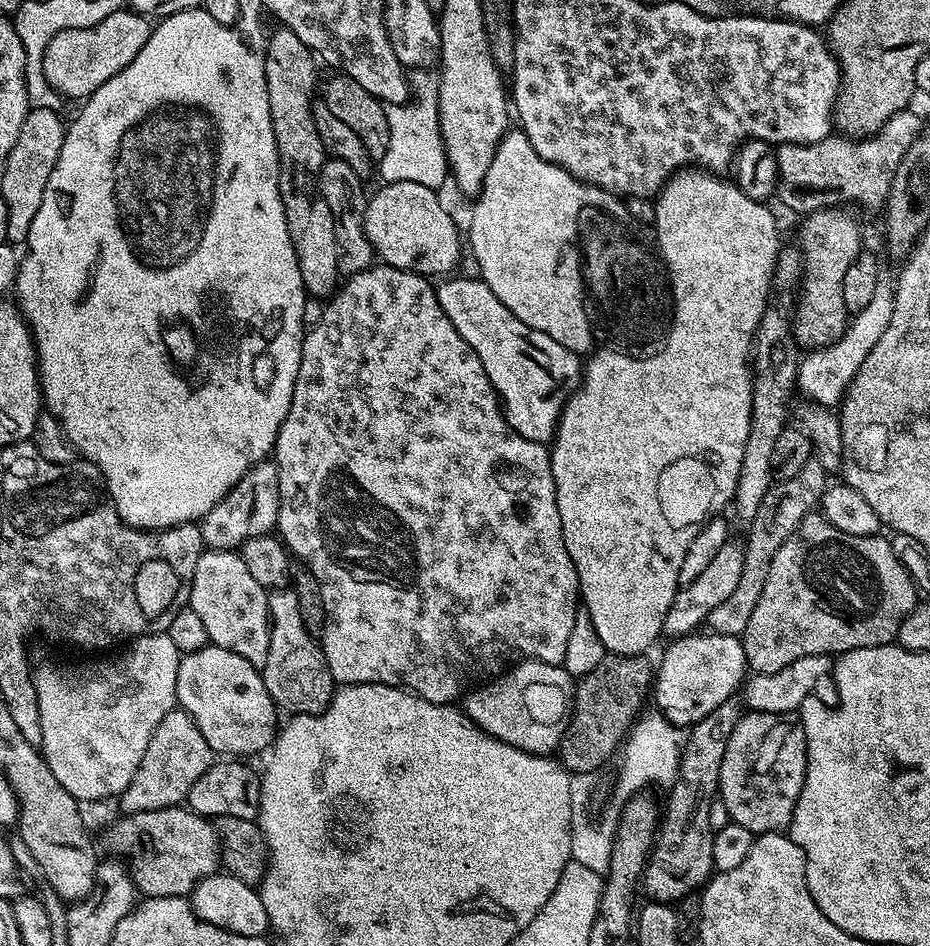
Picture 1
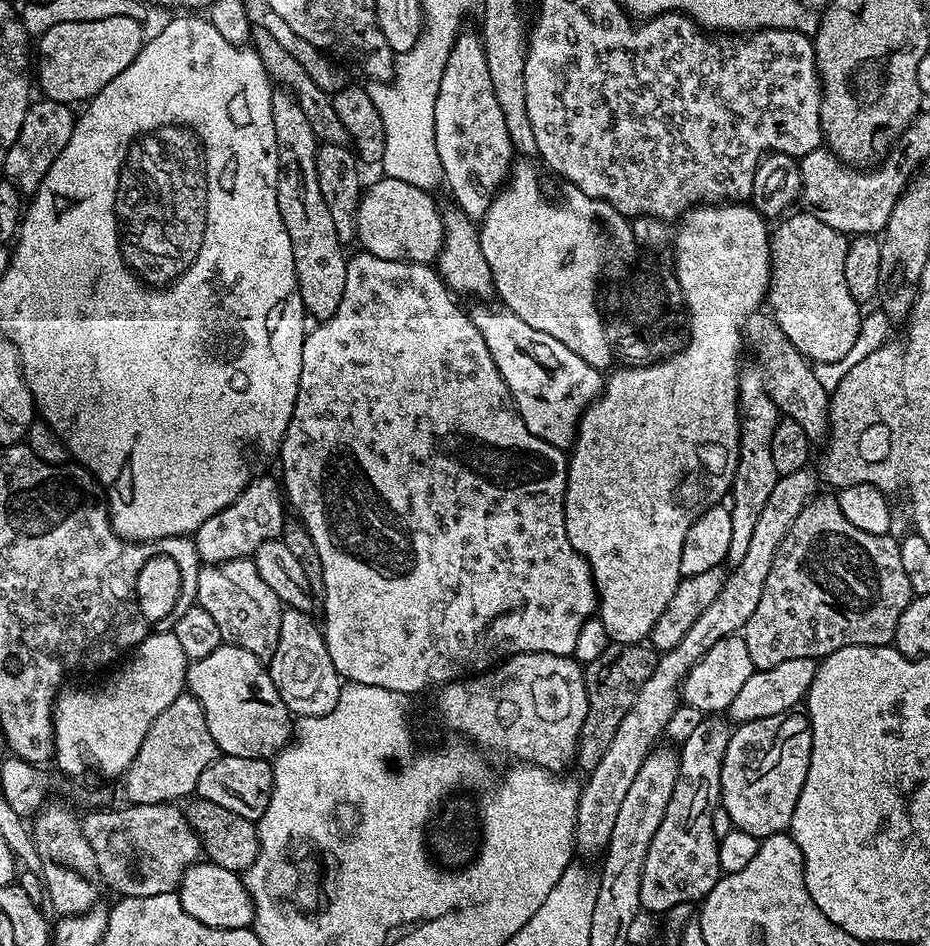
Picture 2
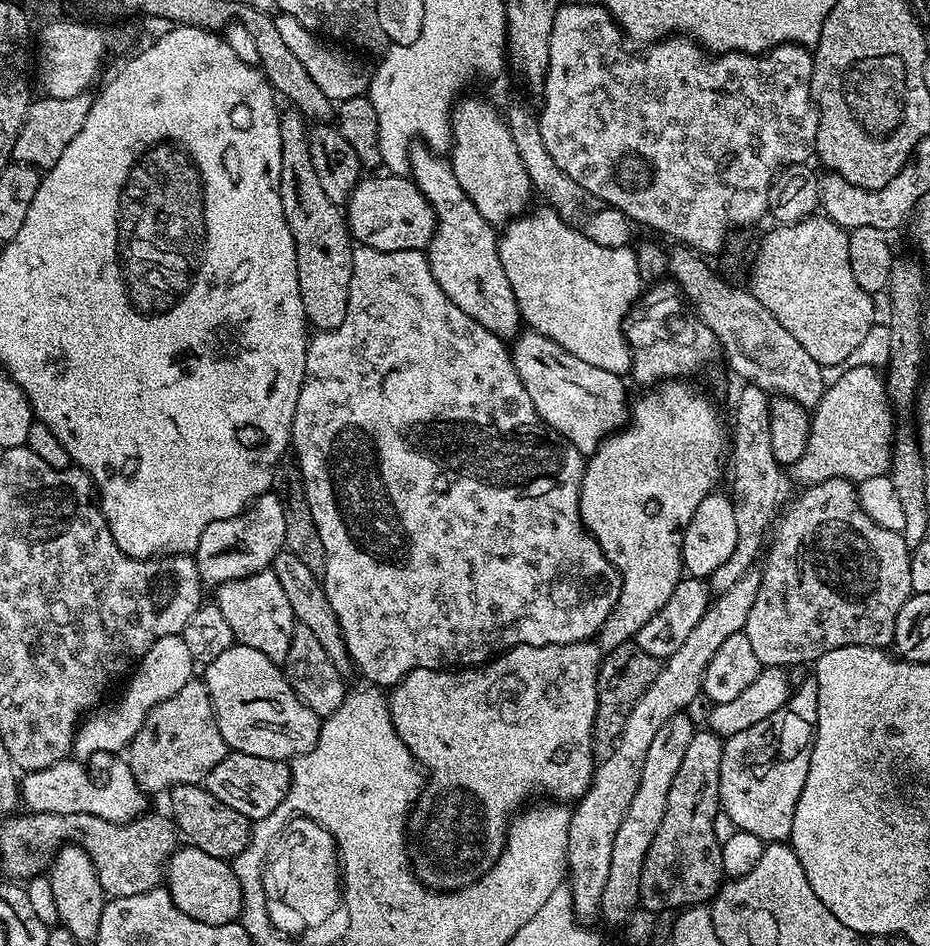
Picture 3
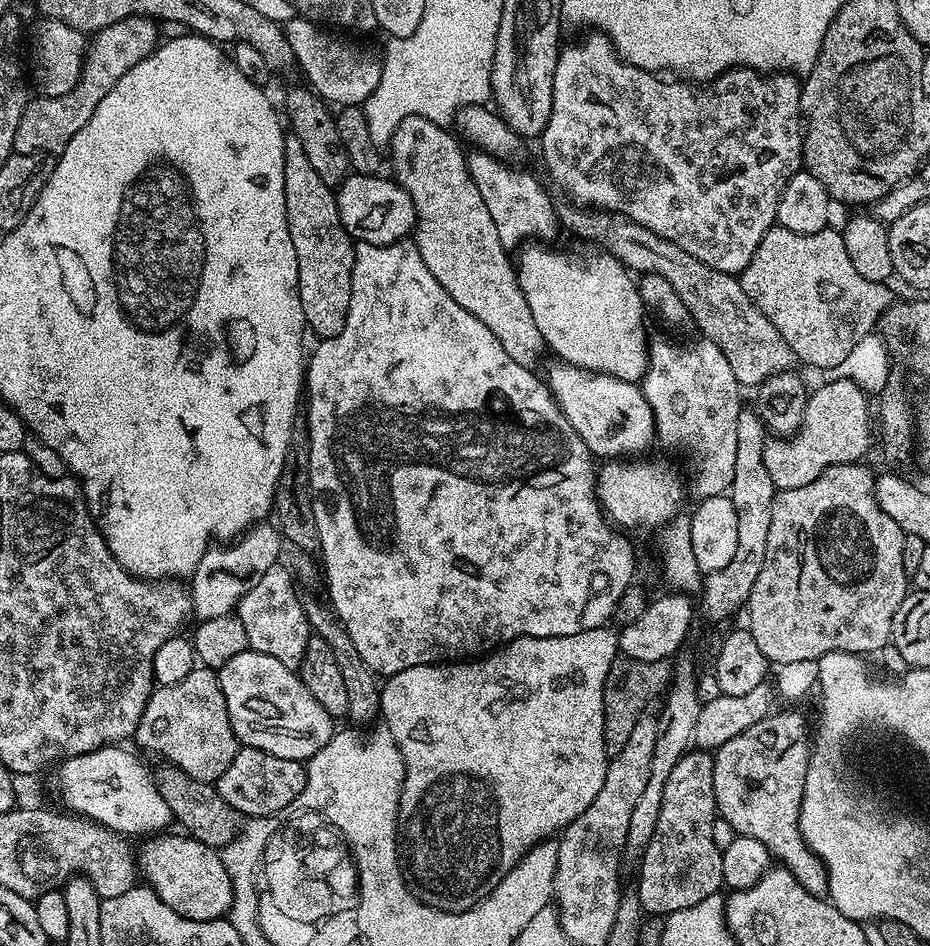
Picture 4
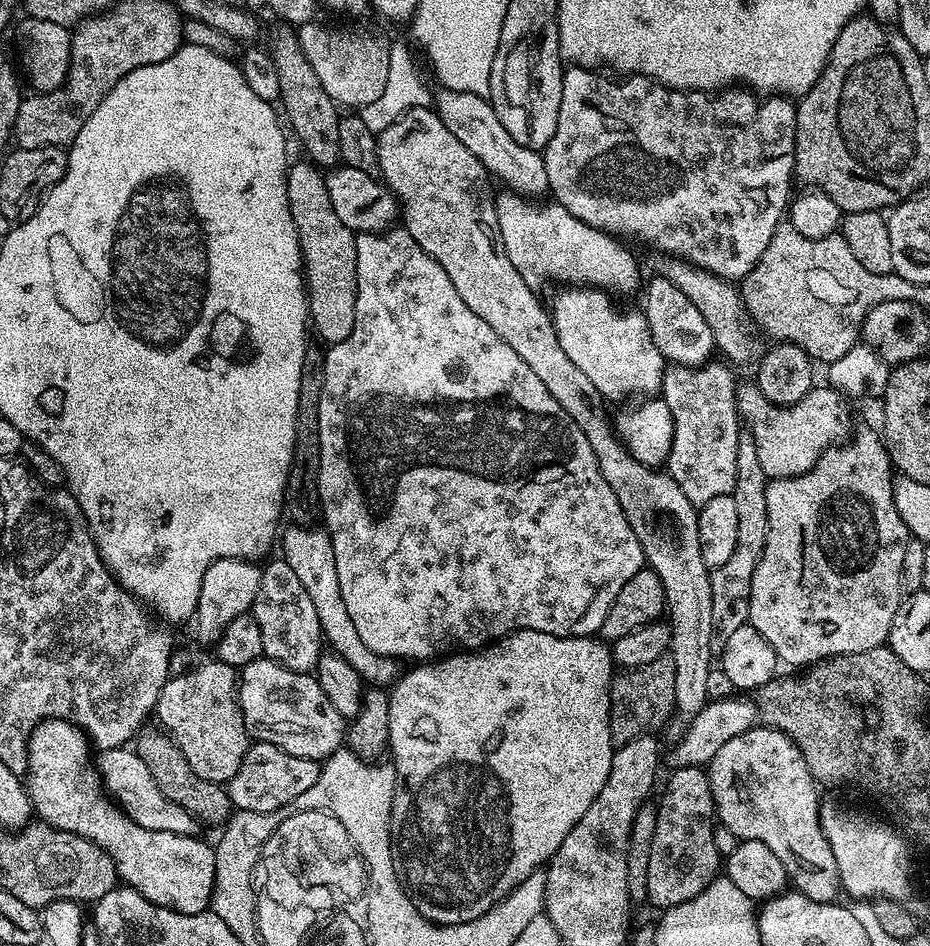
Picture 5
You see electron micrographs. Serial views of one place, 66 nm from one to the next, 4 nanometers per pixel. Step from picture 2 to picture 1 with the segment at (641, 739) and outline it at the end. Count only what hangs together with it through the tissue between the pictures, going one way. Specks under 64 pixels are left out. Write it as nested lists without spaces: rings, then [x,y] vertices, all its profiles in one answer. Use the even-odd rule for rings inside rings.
[[[814,458],[794,474],[794,478],[776,480],[772,488],[762,498],[762,506],[758,506],[758,514],[747,525],[748,540],[744,545],[744,561],[742,562],[742,579],[737,588],[723,600],[719,606],[710,610],[706,624],[718,634],[743,637],[746,626],[750,623],[750,614],[754,614],[754,606],[758,606],[758,598],[762,598],[762,586],[766,586],[766,578],[770,575],[770,562],[774,562],[774,554],[778,554],[778,546],[782,546],[794,534],[794,530],[813,511],[812,508],[824,499],[824,490],[829,487],[830,476],[825,472],[822,462]]]

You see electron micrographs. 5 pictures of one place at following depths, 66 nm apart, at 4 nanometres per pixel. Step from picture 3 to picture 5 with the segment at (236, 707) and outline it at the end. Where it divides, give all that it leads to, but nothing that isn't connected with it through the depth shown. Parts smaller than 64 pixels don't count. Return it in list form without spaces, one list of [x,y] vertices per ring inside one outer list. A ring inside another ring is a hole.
[[[261,658],[239,669],[238,699],[244,725],[248,727],[248,735],[253,741],[273,743],[274,746],[288,754],[317,762],[323,762],[329,756],[333,756],[335,752],[341,751],[342,745],[345,743],[346,717],[338,710],[334,710],[334,702],[330,702],[330,698],[326,698],[319,679],[315,675],[295,672],[289,668],[283,668],[274,660]]]

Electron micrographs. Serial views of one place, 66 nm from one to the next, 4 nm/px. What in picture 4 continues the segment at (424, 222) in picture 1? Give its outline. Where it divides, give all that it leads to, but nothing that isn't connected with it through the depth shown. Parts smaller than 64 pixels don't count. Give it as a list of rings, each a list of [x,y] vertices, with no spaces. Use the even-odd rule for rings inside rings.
[[[349,174],[335,189],[336,205],[338,206],[338,214],[342,218],[342,227],[345,228],[353,241],[361,244],[373,244],[374,246],[386,246],[413,235],[416,227],[414,202],[410,198],[410,194],[406,194],[402,185],[396,183],[395,179],[385,176],[384,174],[374,176]]]

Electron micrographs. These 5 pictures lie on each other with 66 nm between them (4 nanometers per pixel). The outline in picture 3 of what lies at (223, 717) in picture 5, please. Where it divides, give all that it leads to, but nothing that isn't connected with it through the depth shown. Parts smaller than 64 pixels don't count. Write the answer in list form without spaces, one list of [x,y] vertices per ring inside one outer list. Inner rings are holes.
[[[193,678],[186,682],[186,686],[182,686],[182,690],[178,690],[178,694],[174,694],[174,698],[166,698],[166,702],[150,710],[138,734],[126,749],[126,763],[128,769],[134,774],[134,782],[138,782],[140,791],[153,794],[152,792],[160,792],[163,788],[171,790],[177,784],[203,785],[214,766],[222,762],[229,752],[228,744],[216,725],[212,702],[208,698],[208,687],[204,685],[203,679]]]

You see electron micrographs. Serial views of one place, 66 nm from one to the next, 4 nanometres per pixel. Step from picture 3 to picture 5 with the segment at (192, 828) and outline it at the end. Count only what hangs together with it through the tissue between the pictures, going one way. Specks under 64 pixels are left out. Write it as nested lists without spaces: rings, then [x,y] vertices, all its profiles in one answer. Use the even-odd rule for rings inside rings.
[[[156,726],[145,727],[135,737],[134,750],[142,758],[142,762],[146,762],[146,770],[150,770],[154,782],[158,782],[158,790],[162,790],[162,794],[166,794],[170,802],[178,802],[178,806],[182,806],[182,810],[186,810],[201,825],[220,826],[232,815],[234,807],[227,791],[206,778],[198,778],[198,774],[190,770],[190,762],[186,762],[182,750],[178,750],[167,732]]]

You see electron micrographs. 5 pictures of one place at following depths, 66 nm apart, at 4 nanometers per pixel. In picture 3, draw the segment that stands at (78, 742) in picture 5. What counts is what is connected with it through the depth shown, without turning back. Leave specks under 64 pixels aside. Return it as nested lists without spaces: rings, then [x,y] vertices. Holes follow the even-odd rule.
[[[191,846],[177,847],[168,859],[166,887],[174,906],[178,906],[182,914],[190,914],[190,918],[198,922],[222,926],[237,923],[240,919],[242,886],[238,882],[236,872],[229,861],[213,858],[211,854],[206,854],[206,850]]]

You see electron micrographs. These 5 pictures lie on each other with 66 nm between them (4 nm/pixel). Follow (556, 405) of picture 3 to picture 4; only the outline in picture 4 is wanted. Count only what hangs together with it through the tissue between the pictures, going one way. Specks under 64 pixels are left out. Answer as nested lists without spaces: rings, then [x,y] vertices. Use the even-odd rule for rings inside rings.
[[[552,362],[546,375],[548,391],[564,411],[564,417],[586,442],[596,458],[632,458],[644,454],[657,439],[655,416],[639,383],[619,380],[601,372],[588,372],[572,364]]]

